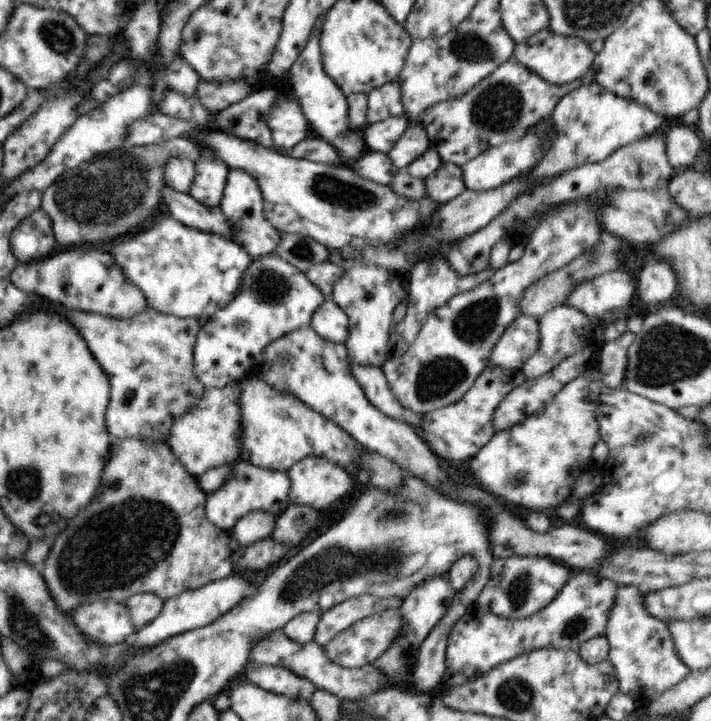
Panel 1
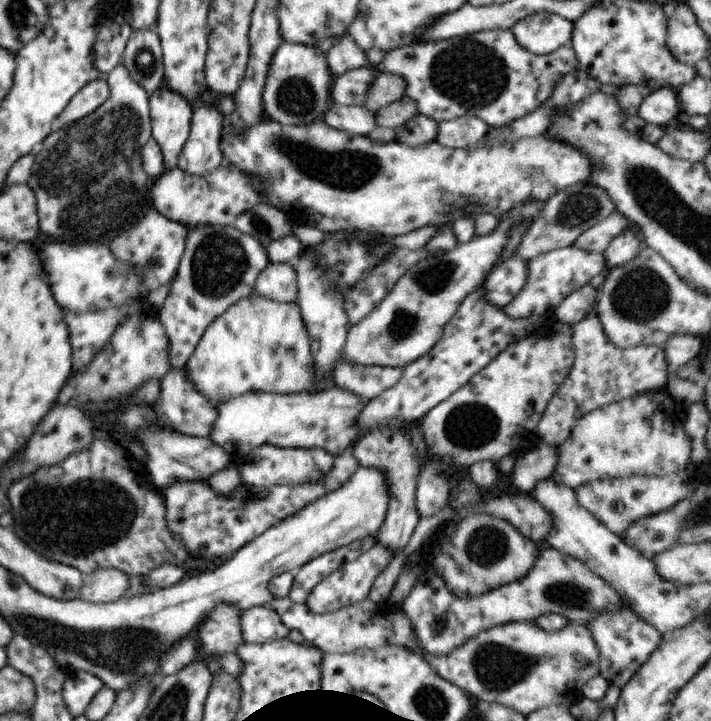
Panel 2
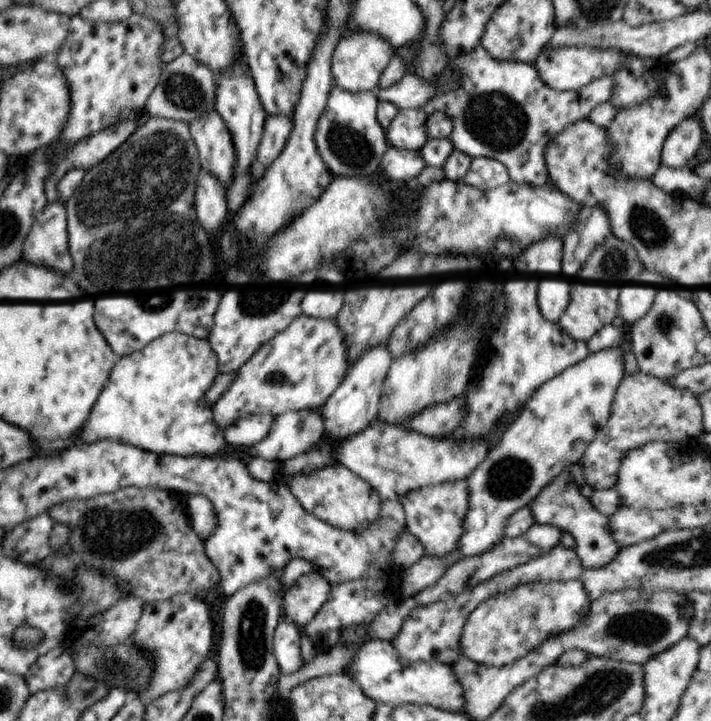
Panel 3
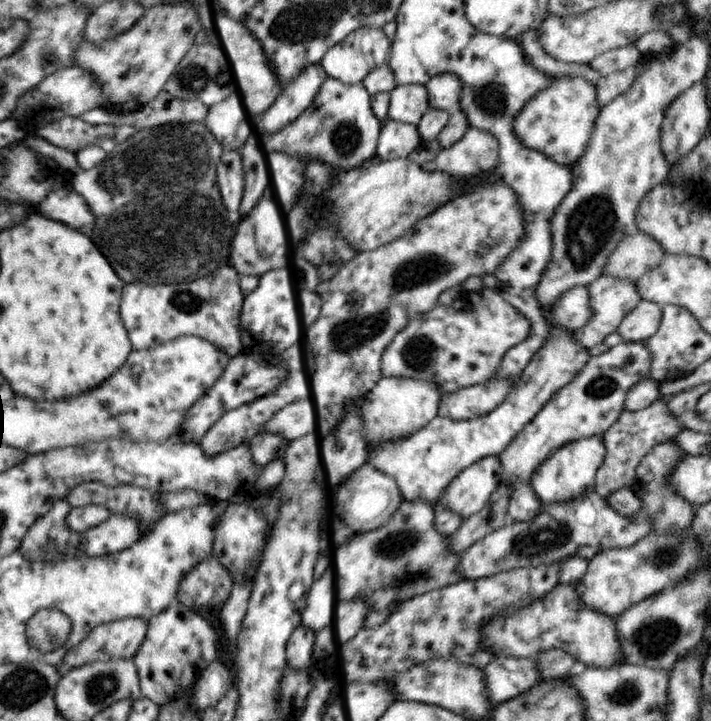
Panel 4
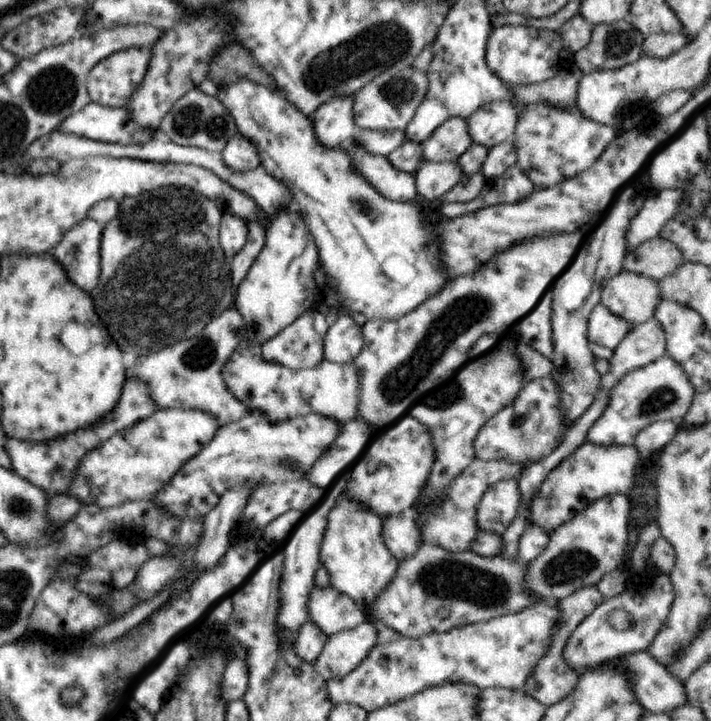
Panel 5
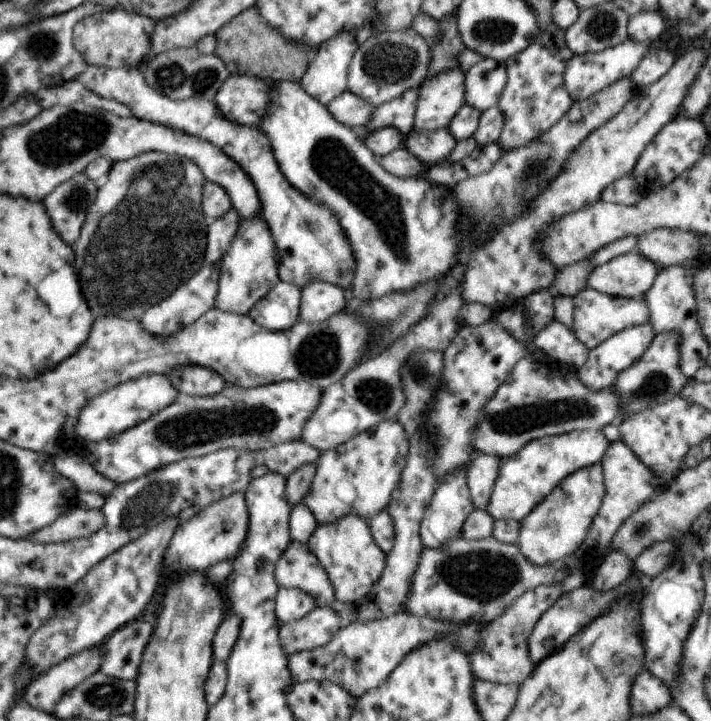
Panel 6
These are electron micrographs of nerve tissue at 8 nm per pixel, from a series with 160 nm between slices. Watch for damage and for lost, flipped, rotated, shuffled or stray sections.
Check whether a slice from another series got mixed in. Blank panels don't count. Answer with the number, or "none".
none

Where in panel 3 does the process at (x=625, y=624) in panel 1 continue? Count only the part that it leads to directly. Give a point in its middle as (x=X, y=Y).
(x=666, y=676)

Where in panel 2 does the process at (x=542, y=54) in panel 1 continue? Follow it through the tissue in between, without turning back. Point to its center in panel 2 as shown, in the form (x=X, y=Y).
(x=540, y=34)

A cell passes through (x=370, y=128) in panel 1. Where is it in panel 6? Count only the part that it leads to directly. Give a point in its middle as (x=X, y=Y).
(x=439, y=100)

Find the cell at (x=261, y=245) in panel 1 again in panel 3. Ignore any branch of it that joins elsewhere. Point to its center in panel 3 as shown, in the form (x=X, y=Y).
(x=277, y=131)

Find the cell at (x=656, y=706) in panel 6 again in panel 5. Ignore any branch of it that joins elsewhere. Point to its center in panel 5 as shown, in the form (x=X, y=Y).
(x=660, y=692)

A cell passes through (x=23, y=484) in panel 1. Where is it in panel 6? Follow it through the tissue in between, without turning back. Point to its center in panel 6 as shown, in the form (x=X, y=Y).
(x=28, y=312)

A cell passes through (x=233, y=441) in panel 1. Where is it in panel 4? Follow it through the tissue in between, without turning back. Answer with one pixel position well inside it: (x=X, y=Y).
(x=302, y=417)

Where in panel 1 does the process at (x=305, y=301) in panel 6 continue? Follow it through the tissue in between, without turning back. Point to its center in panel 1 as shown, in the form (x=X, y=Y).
(x=331, y=322)

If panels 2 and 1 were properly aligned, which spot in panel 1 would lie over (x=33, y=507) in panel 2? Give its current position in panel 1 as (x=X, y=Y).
(x=80, y=534)

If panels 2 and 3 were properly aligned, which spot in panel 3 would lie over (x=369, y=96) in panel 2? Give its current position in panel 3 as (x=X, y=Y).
(x=407, y=142)

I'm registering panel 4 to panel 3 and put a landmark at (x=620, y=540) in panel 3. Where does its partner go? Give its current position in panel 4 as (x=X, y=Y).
(x=623, y=538)

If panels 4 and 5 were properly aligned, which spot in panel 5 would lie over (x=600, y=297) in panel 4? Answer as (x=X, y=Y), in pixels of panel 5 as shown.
(x=607, y=311)

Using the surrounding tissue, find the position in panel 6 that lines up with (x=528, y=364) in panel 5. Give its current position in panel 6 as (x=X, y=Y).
(x=516, y=351)

